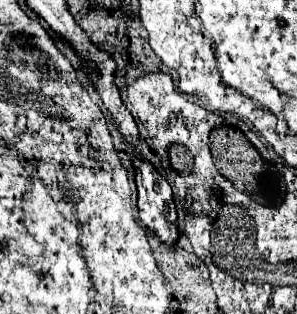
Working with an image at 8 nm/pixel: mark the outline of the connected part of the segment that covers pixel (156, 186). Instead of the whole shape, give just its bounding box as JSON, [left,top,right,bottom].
[134,160,178,248]

